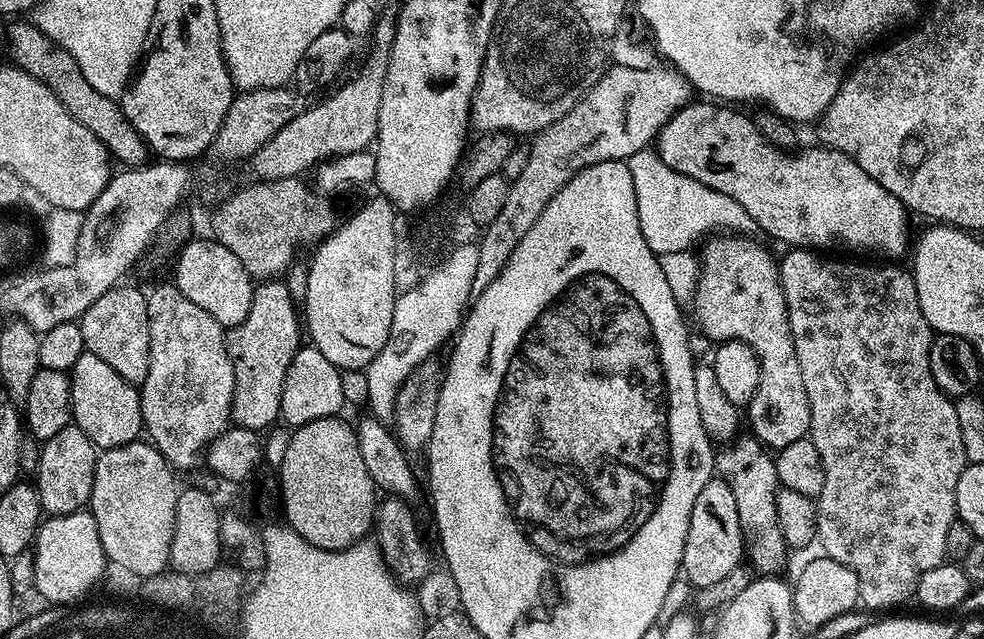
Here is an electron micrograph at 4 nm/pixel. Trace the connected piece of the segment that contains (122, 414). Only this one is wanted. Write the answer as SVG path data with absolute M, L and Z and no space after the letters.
M84 351L70 371L72 381L72 420L97 449L133 443L144 427L140 388L126 382L102 358Z

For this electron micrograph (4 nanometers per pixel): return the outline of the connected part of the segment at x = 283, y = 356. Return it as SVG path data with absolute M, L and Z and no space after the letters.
M269 278L257 283L252 290L250 314L241 324L227 329L224 338L228 357L232 359L236 375L231 423L241 428L263 430L262 428L270 427L275 420L281 419L280 407L282 406L282 390L286 382L286 370L296 351L302 347L302 316L298 311L297 301L296 304L292 301L291 290L282 281L283 279L280 278Z

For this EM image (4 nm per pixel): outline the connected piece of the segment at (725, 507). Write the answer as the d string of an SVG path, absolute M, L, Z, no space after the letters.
M710 479L706 486L702 486L702 494L698 494L694 510L690 512L690 530L686 534L686 546L680 559L683 579L685 576L693 589L711 586L741 567L745 556L744 531L738 522L734 494L726 481Z

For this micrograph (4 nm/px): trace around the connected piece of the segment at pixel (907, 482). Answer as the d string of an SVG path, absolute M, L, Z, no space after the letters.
M792 248L778 260L780 285L786 298L786 310L790 322L790 334L794 338L794 350L798 354L798 366L802 370L802 386L806 386L806 398L810 402L810 439L822 458L824 481L818 497L816 535L823 555L834 562L842 562L860 579L860 604L868 608L892 608L903 600L913 599L918 582L926 570L945 563L948 547L946 534L956 514L956 491L958 478L966 463L962 450L962 429L958 427L958 410L953 397L947 396L934 382L930 374L930 346L934 339L932 327L918 306L918 290L907 267L895 268L895 263L884 262L881 268L835 268L832 264L820 264L815 251L807 248Z

